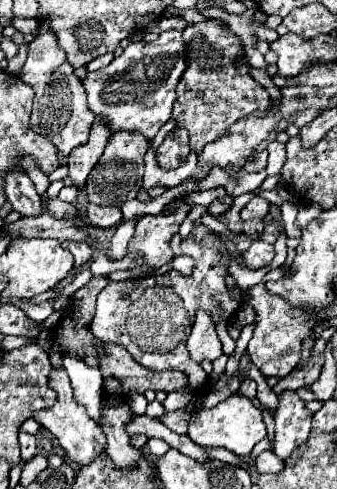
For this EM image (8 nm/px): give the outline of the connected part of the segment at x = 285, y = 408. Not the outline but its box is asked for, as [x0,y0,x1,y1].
[273,390,311,460]

